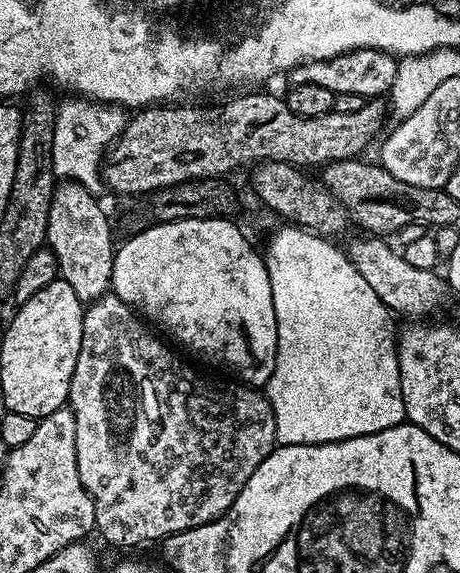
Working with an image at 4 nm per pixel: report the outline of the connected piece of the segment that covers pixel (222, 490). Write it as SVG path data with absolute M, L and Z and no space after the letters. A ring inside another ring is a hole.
M118 296L97 297L84 311L82 347L78 351L78 363L74 367L74 375L70 379L67 404L74 415L74 443L76 444L78 475L96 505L96 529L112 545L140 545L143 541L156 540L159 542L163 538L171 537L174 533L181 533L223 517L234 503L234 499L240 497L242 487L248 482L250 475L254 475L257 467L271 455L272 450L278 444L272 405L259 388L243 383L227 385L224 381L211 381L210 378L195 373L175 353L177 352L175 348L167 349L151 331L153 332Z

